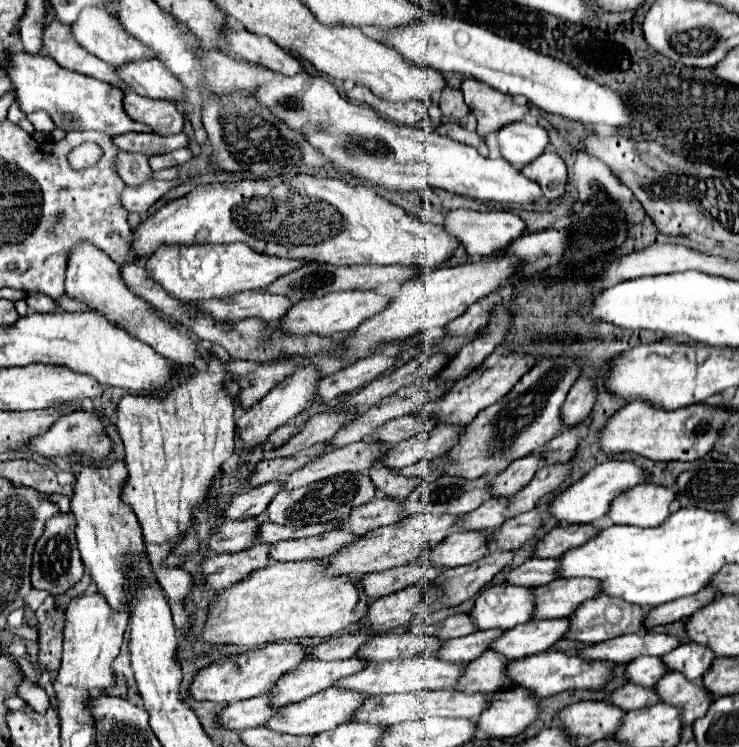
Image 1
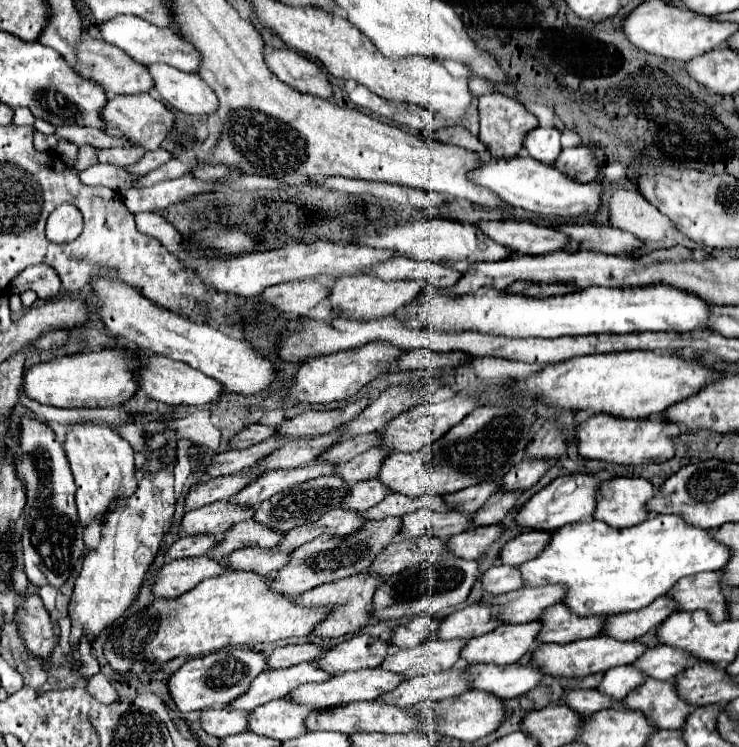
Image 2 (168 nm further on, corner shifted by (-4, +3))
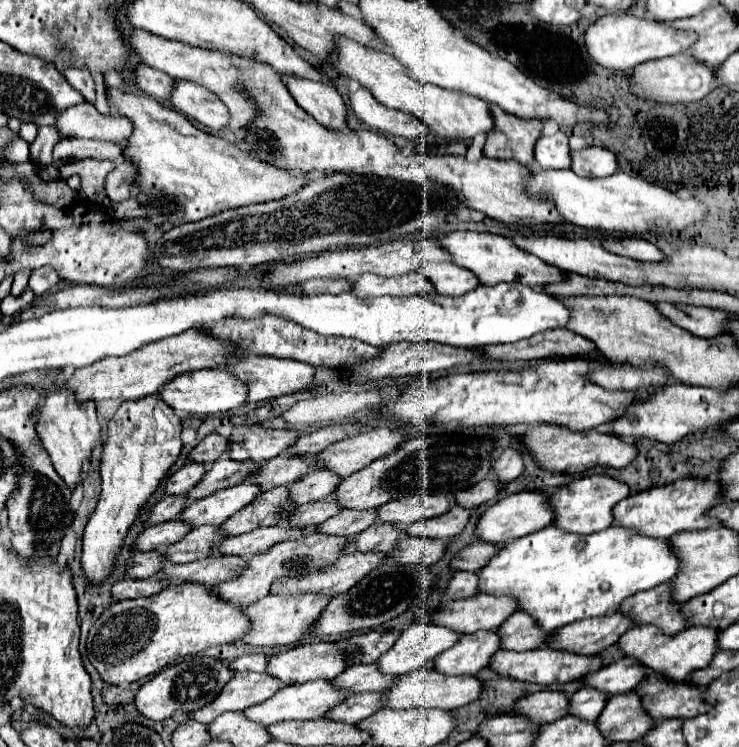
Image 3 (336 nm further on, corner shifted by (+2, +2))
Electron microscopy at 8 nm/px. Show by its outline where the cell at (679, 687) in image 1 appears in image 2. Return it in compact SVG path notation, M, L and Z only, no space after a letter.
M652 677L636 687L622 705L646 713L658 729L682 729L688 713L692 713L692 705L676 697L674 681L654 681Z

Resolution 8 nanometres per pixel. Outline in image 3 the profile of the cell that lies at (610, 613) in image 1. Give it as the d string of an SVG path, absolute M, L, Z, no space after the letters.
M520 610L514 612L512 616L508 616L496 628L496 634L500 634L500 648L502 650L516 650L516 652L540 648L544 638L548 636L548 632L538 628L536 622Z

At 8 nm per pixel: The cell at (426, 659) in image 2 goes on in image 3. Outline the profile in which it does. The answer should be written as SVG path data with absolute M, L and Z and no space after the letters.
M358 664L358 666L344 670L344 674L340 674L340 678L332 680L332 684L338 690L348 690L350 694L360 694L360 692L378 692L378 690L382 692L386 686L392 686L392 680L396 680L396 676L380 674L376 664Z

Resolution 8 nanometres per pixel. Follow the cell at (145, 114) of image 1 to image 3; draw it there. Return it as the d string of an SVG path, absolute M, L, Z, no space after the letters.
M88 102L60 110L54 128L62 138L92 138L108 142L122 142L132 134L132 124L128 118L102 116Z

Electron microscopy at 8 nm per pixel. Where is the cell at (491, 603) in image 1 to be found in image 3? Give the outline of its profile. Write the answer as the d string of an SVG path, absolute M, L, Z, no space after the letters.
M410 624L396 644L378 658L378 670L386 676L400 676L424 668L440 652L448 650L460 634L432 624Z

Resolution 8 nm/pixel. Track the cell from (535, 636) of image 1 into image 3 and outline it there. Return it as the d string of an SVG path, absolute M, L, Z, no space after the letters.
M494 630L464 634L452 648L434 658L434 670L448 676L478 674L488 666L494 652L500 650L500 638Z

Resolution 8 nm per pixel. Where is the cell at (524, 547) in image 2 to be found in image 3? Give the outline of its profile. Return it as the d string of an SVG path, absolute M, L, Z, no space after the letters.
M472 542L470 546L462 548L452 560L450 560L450 568L454 570L470 570L470 572L476 572L480 570L488 558L492 558L496 552L500 550L500 546L496 544L488 544L488 542Z

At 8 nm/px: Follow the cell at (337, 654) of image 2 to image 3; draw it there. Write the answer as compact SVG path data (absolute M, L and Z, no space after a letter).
M312 642L268 656L268 674L288 684L332 680L344 672L344 654L334 644Z

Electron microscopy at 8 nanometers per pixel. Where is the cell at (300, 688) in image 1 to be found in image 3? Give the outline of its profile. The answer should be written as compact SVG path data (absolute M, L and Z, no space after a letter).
M238 672L232 676L228 686L224 686L224 690L220 692L220 698L216 698L216 702L210 702L208 706L204 706L188 716L196 722L210 724L216 716L220 716L224 712L246 710L250 706L256 706L256 704L268 700L280 688L284 688L284 682L278 678L272 678L268 674L256 674L256 672L240 674Z

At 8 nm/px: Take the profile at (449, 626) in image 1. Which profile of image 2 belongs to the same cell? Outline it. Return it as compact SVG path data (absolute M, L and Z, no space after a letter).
M414 617L410 623L400 625L394 633L394 637L390 639L390 643L398 649L404 647L416 647L422 641L434 637L434 633L438 631L440 621L432 619L432 617Z

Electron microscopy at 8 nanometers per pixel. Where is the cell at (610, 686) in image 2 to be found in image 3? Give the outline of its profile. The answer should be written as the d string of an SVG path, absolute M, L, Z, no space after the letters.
M580 688L578 692L574 692L570 696L570 706L568 706L568 714L570 716L576 716L580 720L586 720L586 722L594 722L604 704L606 704L606 694L598 692L598 690L592 690L592 688Z

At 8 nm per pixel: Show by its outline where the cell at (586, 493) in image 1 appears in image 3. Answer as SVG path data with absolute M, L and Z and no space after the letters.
M520 492L520 494L510 494L502 498L500 502L492 504L476 522L476 536L478 540L490 542L490 544L506 544L512 538L522 538L526 534L532 534L536 530L542 530L544 526L552 524L552 510L548 510L546 496L540 492Z

